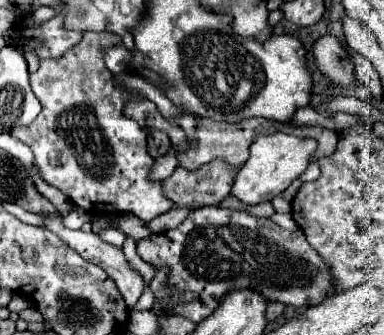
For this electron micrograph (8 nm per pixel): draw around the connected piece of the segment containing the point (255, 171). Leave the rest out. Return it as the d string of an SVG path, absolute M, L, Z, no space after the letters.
M275 131L275 135L259 135L259 139L251 143L251 159L247 159L247 163L243 163L243 167L235 175L231 195L249 205L271 201L309 167L311 151L315 151L315 143L311 143L311 139L299 139L281 131Z

